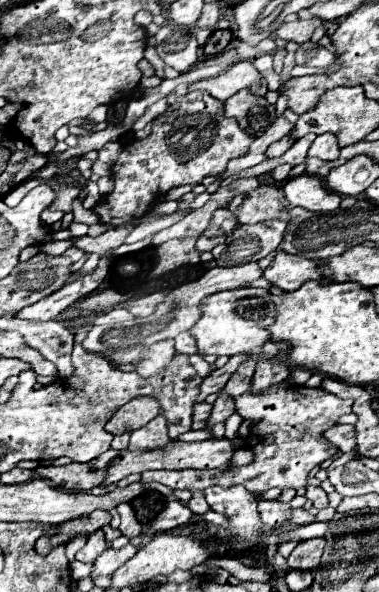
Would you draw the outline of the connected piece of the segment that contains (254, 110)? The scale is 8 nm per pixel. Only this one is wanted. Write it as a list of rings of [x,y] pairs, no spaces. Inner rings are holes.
[[[240,90],[224,102],[224,114],[234,116],[242,130],[254,136],[262,136],[274,120],[274,106],[264,96],[256,96],[250,90]]]

